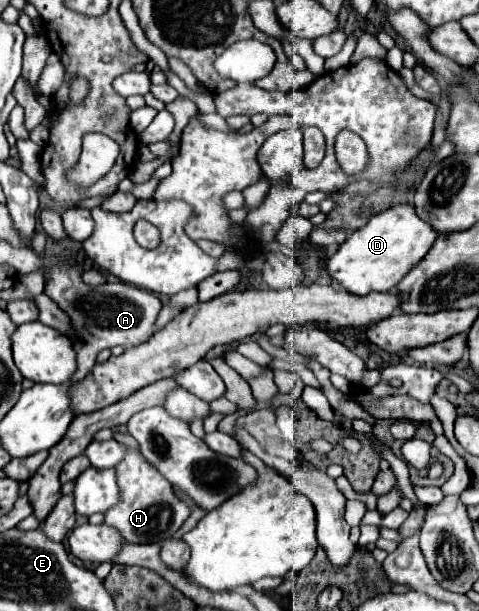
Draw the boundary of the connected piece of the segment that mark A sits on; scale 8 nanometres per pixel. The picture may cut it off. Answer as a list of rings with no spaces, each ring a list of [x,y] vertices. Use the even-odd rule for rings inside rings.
[[[53,256],[51,270],[45,282],[45,294],[57,302],[59,308],[69,316],[73,330],[73,348],[77,352],[77,370],[71,382],[81,382],[103,348],[113,346],[137,346],[151,338],[155,320],[163,308],[161,300],[147,290],[135,288],[125,282],[111,282],[109,286],[89,286],[83,282],[83,266],[69,256]]]

